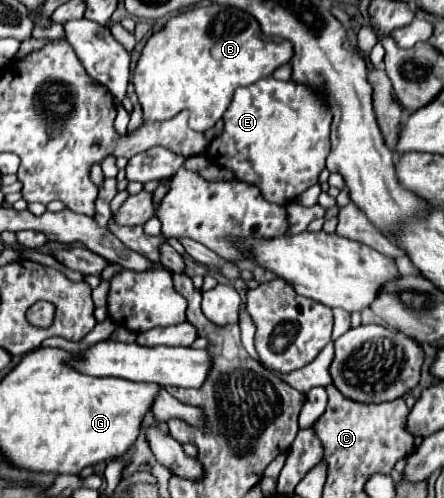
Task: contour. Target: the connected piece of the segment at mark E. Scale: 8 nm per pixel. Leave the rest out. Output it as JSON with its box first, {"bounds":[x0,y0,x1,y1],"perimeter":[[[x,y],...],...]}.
{"bounds":[205,77,331,207],"perimeter":[[[273,77],[261,79],[249,87],[239,87],[233,95],[231,105],[227,107],[223,121],[223,133],[213,139],[205,151],[205,157],[221,167],[229,167],[235,173],[237,181],[247,181],[259,187],[261,195],[269,203],[277,203],[285,207],[287,203],[295,201],[303,191],[319,181],[319,173],[325,169],[325,159],[331,151],[329,141],[329,125],[331,115],[325,101],[313,93],[311,87],[293,83],[293,81],[277,81]]]}

